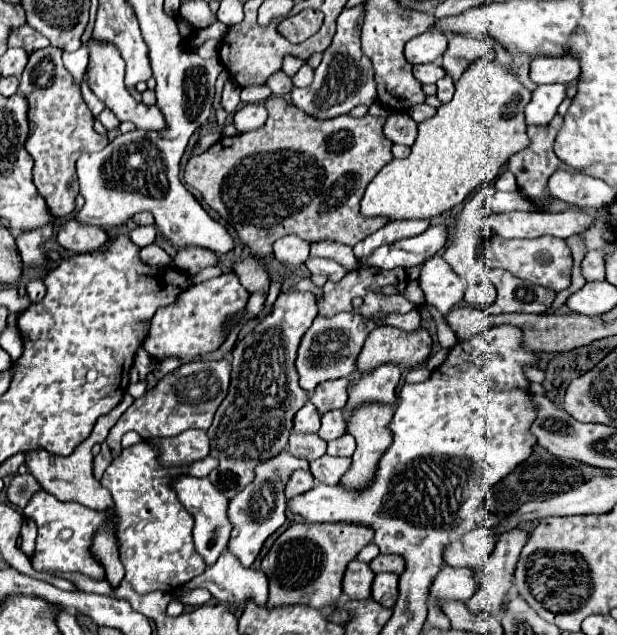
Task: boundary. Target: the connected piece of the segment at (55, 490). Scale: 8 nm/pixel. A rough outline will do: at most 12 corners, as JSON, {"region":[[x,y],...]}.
{"region":[[129,393],[99,417],[67,457],[31,449],[25,465],[59,501],[105,511],[111,493],[93,477],[91,447],[133,403]]}

